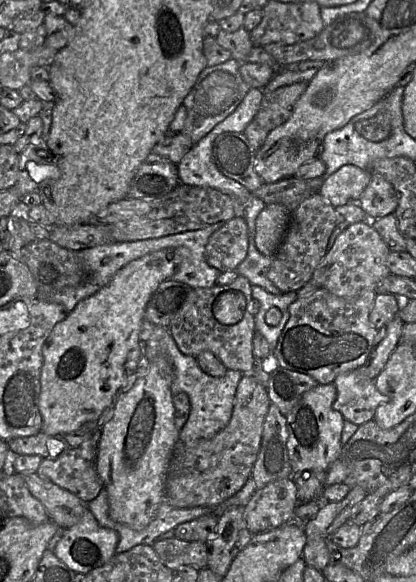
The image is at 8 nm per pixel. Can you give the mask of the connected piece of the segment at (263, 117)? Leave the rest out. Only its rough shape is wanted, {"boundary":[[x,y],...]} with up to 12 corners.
{"boundary":[[308,83],[265,94],[254,120],[267,132],[285,123]]}

